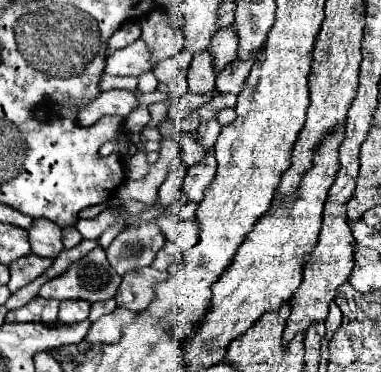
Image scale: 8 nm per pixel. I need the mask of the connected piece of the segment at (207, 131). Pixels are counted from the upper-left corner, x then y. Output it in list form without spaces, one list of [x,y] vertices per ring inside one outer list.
[[[212,118],[212,120],[208,120],[208,122],[202,122],[200,128],[198,128],[198,134],[202,136],[200,144],[202,144],[202,146],[208,146],[208,148],[214,146],[214,140],[218,138],[218,132],[220,132],[220,124],[218,124],[216,118]]]

